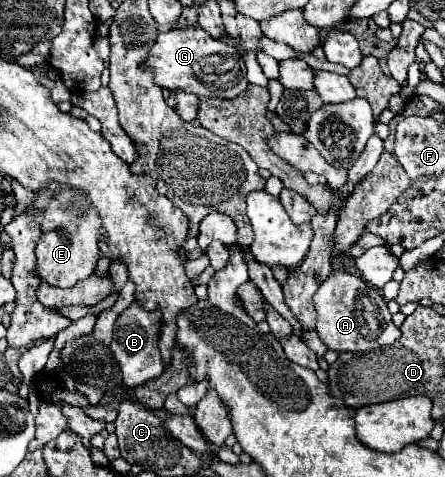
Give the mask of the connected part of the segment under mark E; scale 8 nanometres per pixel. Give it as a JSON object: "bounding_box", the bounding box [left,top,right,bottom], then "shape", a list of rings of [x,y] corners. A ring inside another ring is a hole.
{"bounding_box":[33,181,101,287],"shape":[[[51,181],[47,191],[37,193],[37,201],[33,205],[41,211],[43,217],[43,235],[35,249],[35,275],[53,287],[73,287],[77,281],[91,277],[99,261],[97,243],[101,239],[101,221],[95,209],[87,205],[87,197],[77,189]],[[79,211],[81,215],[77,217]]]}

